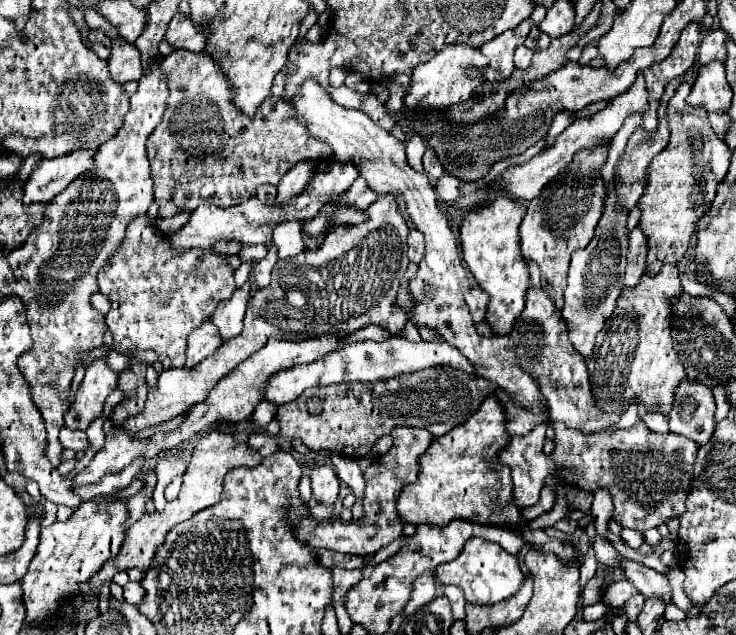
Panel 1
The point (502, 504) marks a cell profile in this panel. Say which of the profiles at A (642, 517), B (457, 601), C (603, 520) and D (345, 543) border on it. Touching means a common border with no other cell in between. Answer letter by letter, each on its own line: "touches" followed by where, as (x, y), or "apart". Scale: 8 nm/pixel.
A: touches (511, 478)
B: apart
C: apart
D: touches (411, 482)

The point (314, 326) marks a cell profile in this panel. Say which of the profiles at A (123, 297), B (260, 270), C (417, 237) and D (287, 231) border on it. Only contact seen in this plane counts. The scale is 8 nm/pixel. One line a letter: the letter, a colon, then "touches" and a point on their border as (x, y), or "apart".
A: touches (141, 410)
B: touches (270, 277)
C: touches (407, 244)
D: touches (291, 256)

